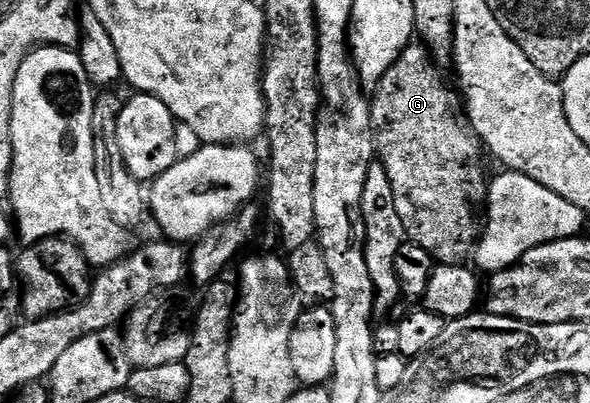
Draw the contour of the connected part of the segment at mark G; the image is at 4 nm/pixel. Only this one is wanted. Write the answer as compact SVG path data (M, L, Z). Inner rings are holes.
M410 44L401 52L374 91L371 102L371 120L381 128L377 134L377 158L388 171L394 172L391 179L397 212L401 212L407 228L407 238L416 246L425 248L436 263L458 265L463 254L470 255L477 242L477 226L471 218L467 218L467 210L459 206L463 198L486 199L489 182L483 179L483 170L475 166L479 162L481 143L471 121L461 109L461 98L447 87L443 74L439 70L431 51L422 44ZM457 169L463 174L454 174Z

